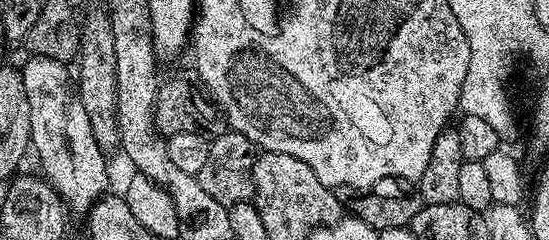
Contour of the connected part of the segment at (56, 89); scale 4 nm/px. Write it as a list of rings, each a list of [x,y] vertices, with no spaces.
[[[46,56],[29,57],[29,62],[22,66],[20,75],[22,84],[26,84],[26,104],[30,104],[31,149],[36,150],[40,157],[40,166],[43,177],[48,179],[52,187],[60,194],[65,207],[81,216],[87,215],[95,206],[99,198],[109,193],[108,186],[108,162],[104,159],[105,151],[98,144],[94,136],[94,128],[90,124],[90,116],[86,116],[86,108],[82,108],[82,100],[79,93],[74,89],[74,78],[68,75],[69,67],[58,60],[50,60]]]

